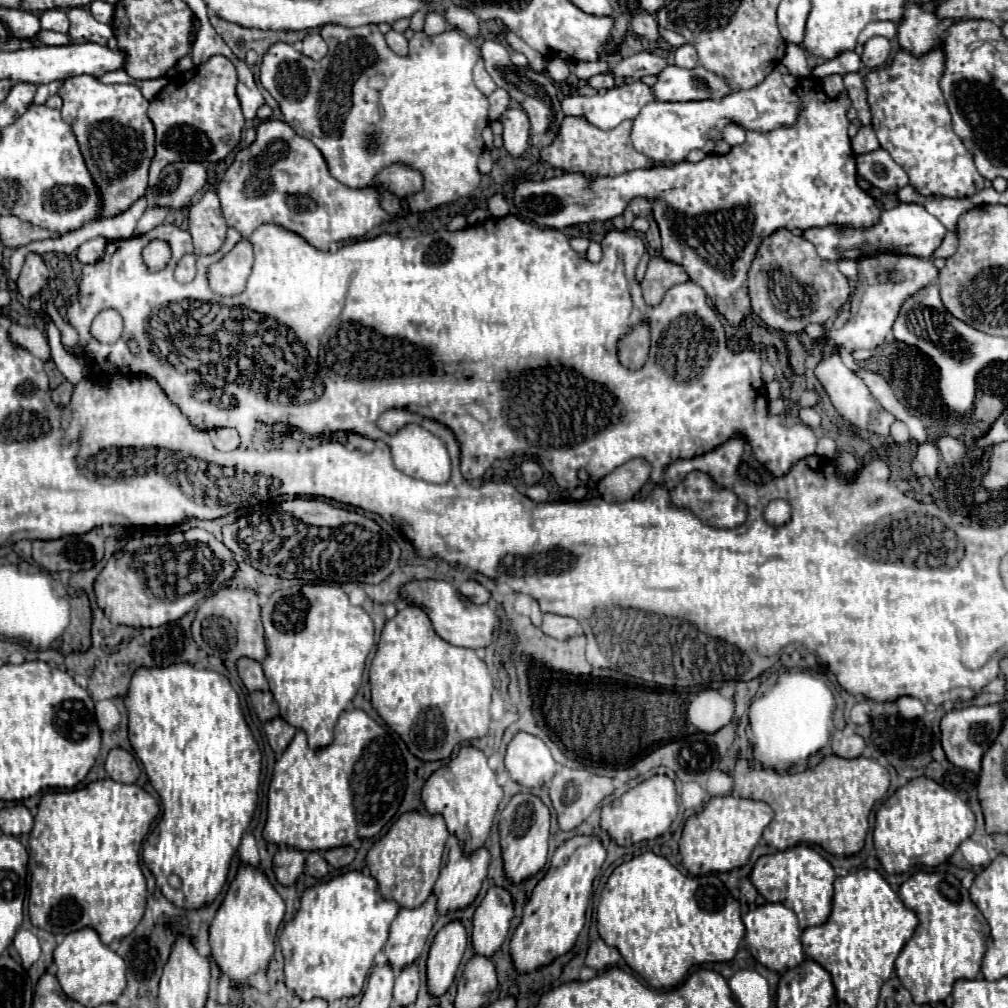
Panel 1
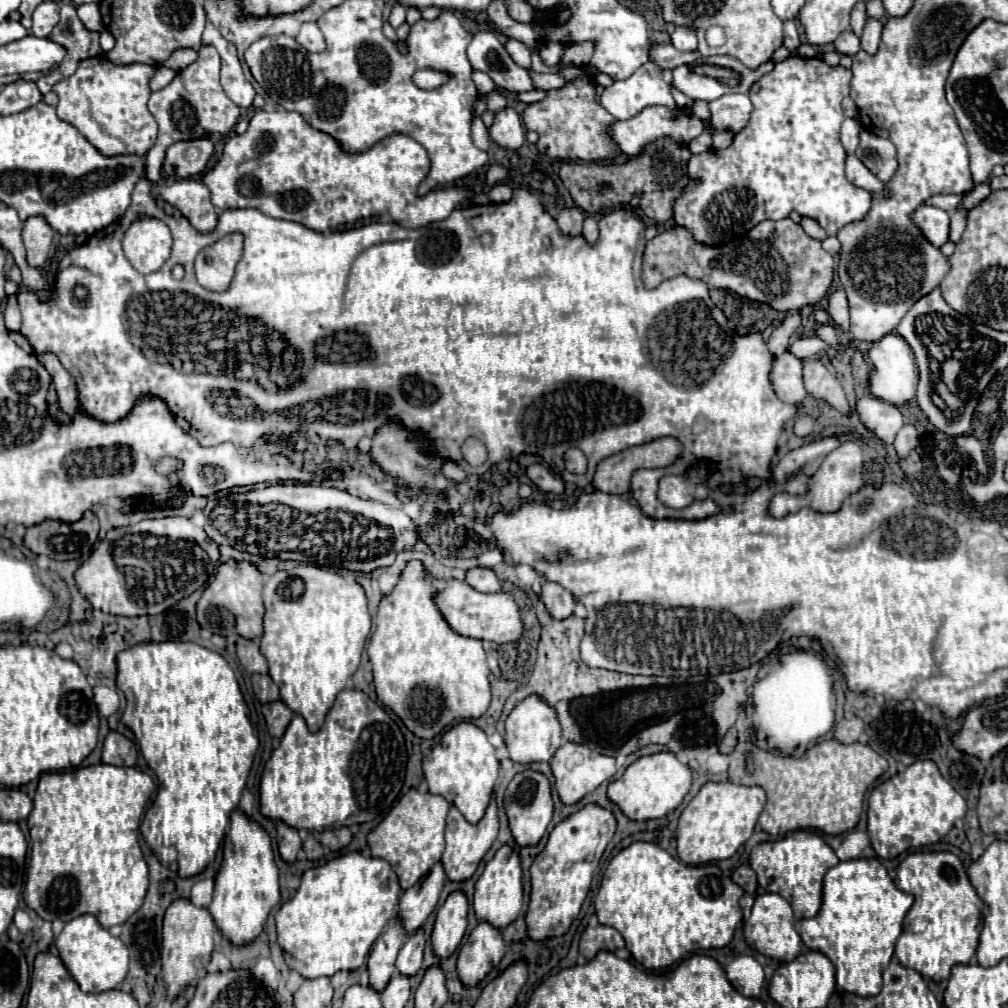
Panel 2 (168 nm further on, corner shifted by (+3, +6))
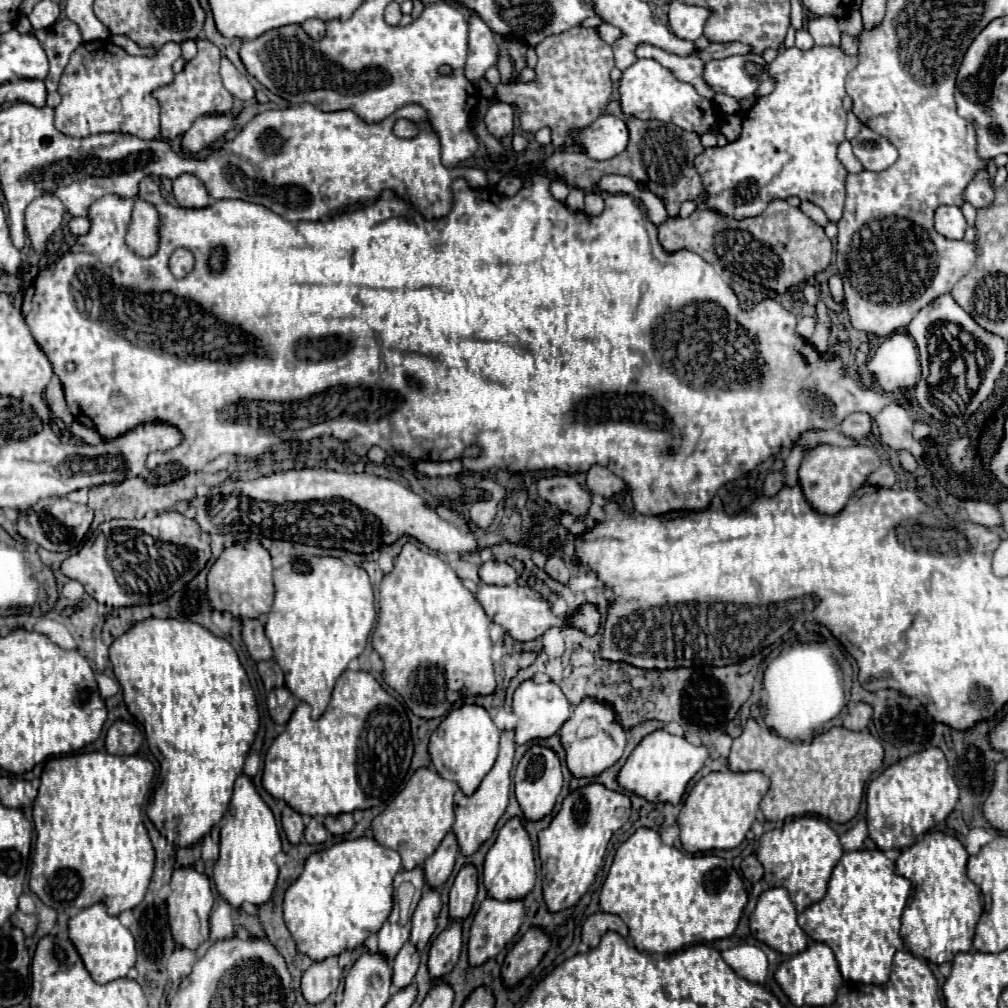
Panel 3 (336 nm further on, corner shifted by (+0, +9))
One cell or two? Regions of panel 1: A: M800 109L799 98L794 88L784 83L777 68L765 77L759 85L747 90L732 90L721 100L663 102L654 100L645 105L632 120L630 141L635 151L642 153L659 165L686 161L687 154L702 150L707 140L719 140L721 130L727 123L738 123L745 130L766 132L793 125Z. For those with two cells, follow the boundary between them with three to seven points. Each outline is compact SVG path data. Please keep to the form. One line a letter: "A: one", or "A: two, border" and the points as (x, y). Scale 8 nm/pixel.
A: one

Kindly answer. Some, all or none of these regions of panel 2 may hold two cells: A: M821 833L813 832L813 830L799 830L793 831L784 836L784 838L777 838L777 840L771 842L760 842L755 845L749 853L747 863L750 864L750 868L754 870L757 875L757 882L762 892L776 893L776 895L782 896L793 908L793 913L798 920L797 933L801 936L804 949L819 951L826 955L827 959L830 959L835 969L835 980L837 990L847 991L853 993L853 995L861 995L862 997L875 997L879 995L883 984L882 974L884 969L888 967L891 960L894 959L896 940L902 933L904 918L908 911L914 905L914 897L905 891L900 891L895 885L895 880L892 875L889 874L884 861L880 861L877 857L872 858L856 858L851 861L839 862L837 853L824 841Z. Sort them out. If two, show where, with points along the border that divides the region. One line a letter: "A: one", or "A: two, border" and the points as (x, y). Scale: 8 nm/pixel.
A: two, border (838, 862), (823, 876), (821, 905), (817, 912), (811, 917), (801, 918), (798, 921)

